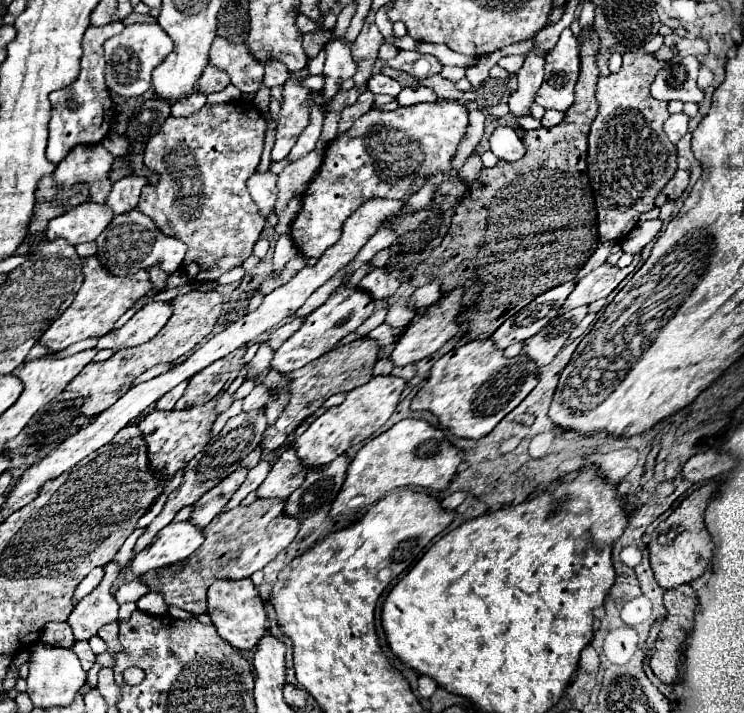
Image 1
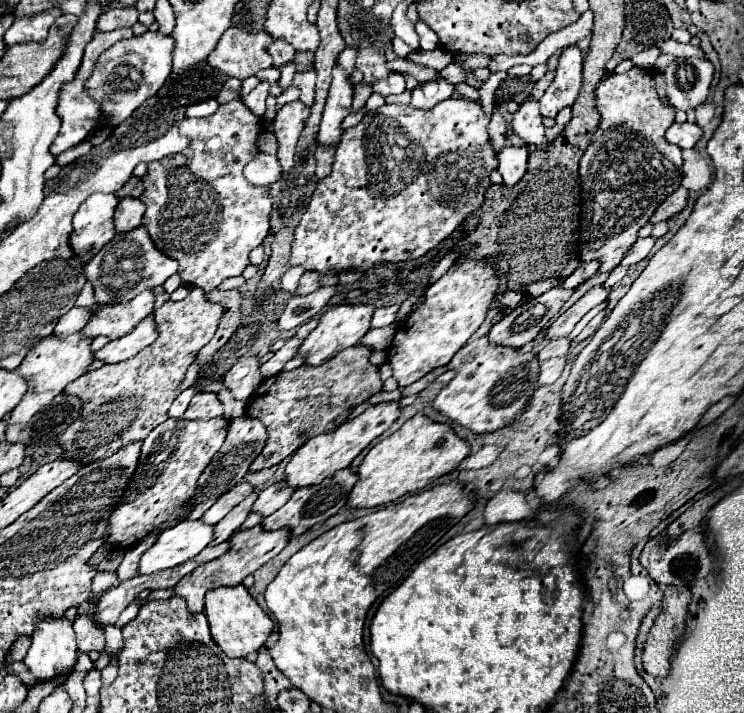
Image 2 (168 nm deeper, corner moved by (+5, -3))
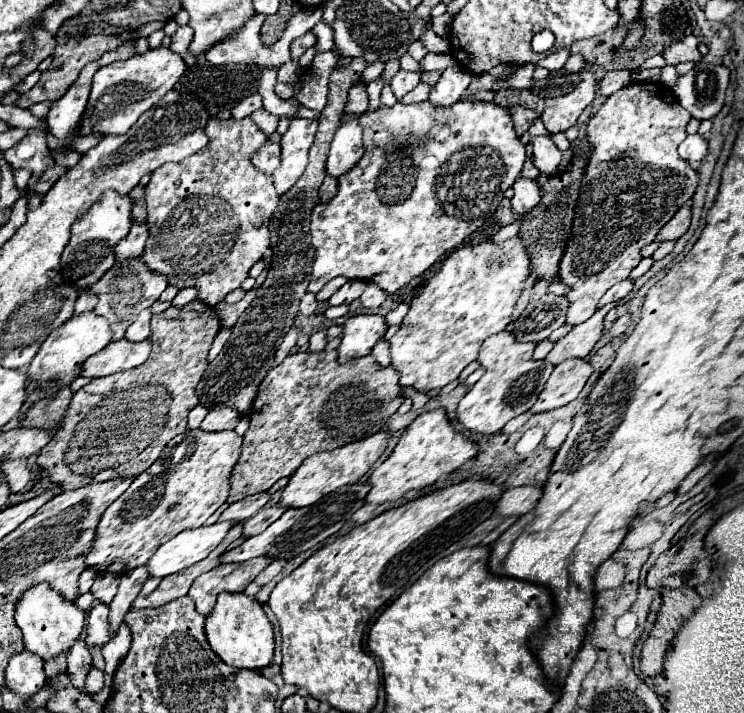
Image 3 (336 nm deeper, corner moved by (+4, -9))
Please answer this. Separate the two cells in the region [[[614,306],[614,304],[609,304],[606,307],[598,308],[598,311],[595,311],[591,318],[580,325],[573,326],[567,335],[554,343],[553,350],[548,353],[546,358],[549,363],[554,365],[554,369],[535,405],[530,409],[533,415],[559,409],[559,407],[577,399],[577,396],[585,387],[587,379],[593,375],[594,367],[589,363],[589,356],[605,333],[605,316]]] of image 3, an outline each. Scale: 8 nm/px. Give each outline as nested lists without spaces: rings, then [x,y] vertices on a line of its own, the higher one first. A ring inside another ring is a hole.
[[[609,304],[598,308],[598,311],[595,311],[587,321],[573,326],[567,335],[554,343],[553,350],[548,353],[546,360],[554,366],[571,358],[588,360],[595,345],[605,333],[605,316],[614,306],[614,304]]]
[[[571,358],[554,366],[543,391],[530,409],[533,415],[559,409],[571,403],[585,387],[587,379],[593,375],[593,365],[589,359]]]

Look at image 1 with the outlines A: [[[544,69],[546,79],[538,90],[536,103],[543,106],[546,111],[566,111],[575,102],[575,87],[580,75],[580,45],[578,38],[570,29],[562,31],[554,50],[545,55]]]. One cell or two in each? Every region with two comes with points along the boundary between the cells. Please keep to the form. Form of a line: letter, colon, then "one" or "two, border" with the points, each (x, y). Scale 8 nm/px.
A: one

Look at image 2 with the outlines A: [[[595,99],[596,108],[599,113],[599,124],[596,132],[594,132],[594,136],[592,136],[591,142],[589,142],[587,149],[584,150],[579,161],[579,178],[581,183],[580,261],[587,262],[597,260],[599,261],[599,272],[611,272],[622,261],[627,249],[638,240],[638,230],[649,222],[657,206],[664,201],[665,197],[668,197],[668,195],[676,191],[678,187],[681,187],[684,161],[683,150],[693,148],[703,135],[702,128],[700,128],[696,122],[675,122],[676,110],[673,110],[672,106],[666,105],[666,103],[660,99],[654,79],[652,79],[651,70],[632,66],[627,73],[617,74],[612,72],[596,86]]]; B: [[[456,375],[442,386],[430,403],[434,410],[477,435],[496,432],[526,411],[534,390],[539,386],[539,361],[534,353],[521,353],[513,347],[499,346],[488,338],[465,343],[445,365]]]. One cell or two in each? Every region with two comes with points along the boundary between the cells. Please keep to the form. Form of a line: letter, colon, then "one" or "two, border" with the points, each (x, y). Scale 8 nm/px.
A: two, border (675, 122), (665, 131), (664, 137), (682, 150)
B: one

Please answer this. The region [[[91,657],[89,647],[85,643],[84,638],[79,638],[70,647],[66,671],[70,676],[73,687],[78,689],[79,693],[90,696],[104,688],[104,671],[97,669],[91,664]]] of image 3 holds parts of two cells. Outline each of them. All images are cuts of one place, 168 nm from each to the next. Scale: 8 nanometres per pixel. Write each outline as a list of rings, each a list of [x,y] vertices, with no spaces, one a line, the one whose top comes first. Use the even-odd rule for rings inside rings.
[[[83,637],[79,638],[70,647],[67,657],[68,667],[66,673],[69,674],[73,687],[84,695],[89,695],[86,689],[86,678],[91,667],[94,667],[91,664],[91,657],[89,647]]]
[[[91,667],[86,678],[86,689],[90,696],[104,688],[104,671]]]

